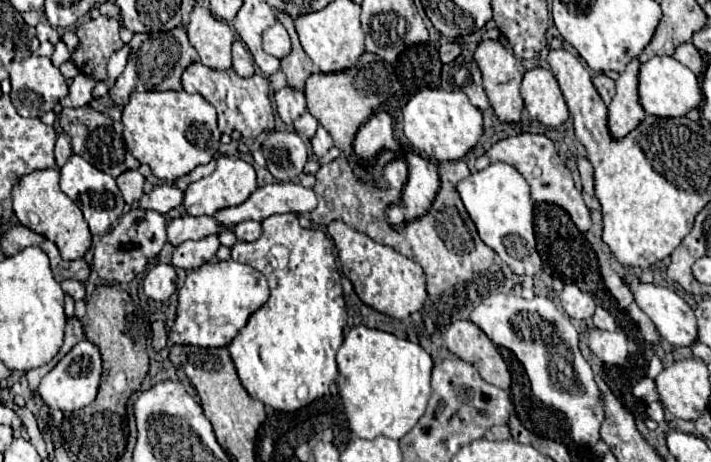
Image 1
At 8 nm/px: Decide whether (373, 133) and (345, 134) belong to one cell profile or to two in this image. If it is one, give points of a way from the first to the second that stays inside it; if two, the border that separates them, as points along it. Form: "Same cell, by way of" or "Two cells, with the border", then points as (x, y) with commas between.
Two cells, with the border (360, 162), (353, 150), (355, 136), (360, 127), (372, 116)

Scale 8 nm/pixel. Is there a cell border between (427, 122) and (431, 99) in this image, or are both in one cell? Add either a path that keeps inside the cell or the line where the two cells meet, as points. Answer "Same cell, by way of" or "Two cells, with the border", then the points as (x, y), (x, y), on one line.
Same cell, by way of (425, 112)

